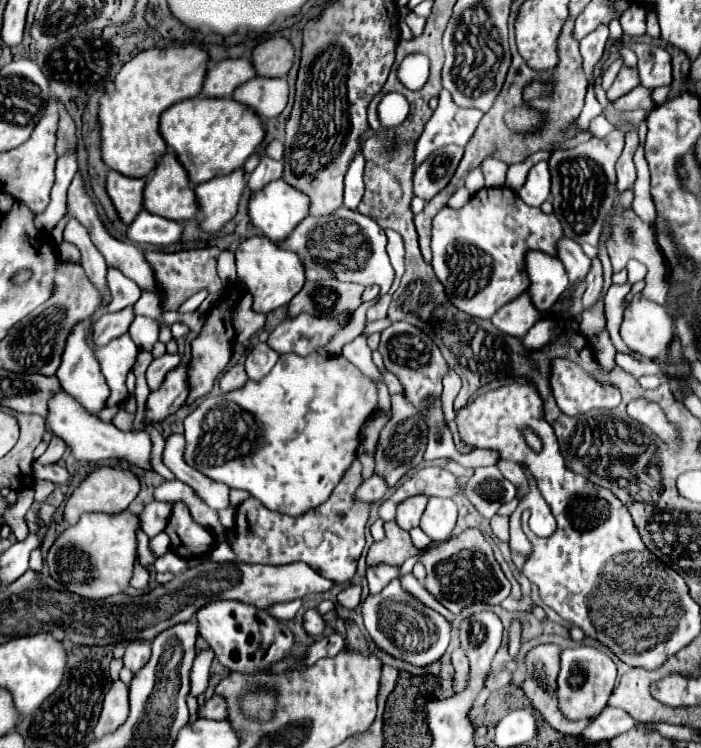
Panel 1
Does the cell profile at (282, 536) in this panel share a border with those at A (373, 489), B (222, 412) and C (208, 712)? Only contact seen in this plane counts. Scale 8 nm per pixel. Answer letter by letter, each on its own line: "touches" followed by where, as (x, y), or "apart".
A: touches (361, 499)
B: touches (309, 509)
C: apart

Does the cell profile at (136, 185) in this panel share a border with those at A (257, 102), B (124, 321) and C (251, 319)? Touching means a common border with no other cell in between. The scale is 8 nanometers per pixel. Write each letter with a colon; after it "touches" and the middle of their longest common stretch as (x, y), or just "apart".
A: apart
B: apart
C: apart

